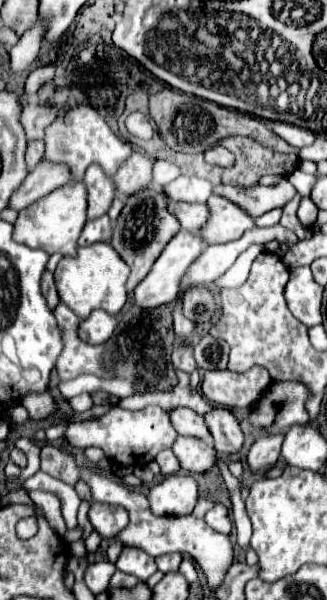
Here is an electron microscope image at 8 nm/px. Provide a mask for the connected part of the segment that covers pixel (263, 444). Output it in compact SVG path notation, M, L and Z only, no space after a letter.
M268 434L258 438L248 454L248 464L252 472L262 474L264 470L272 468L280 456L280 448L282 448L282 440L284 434Z

